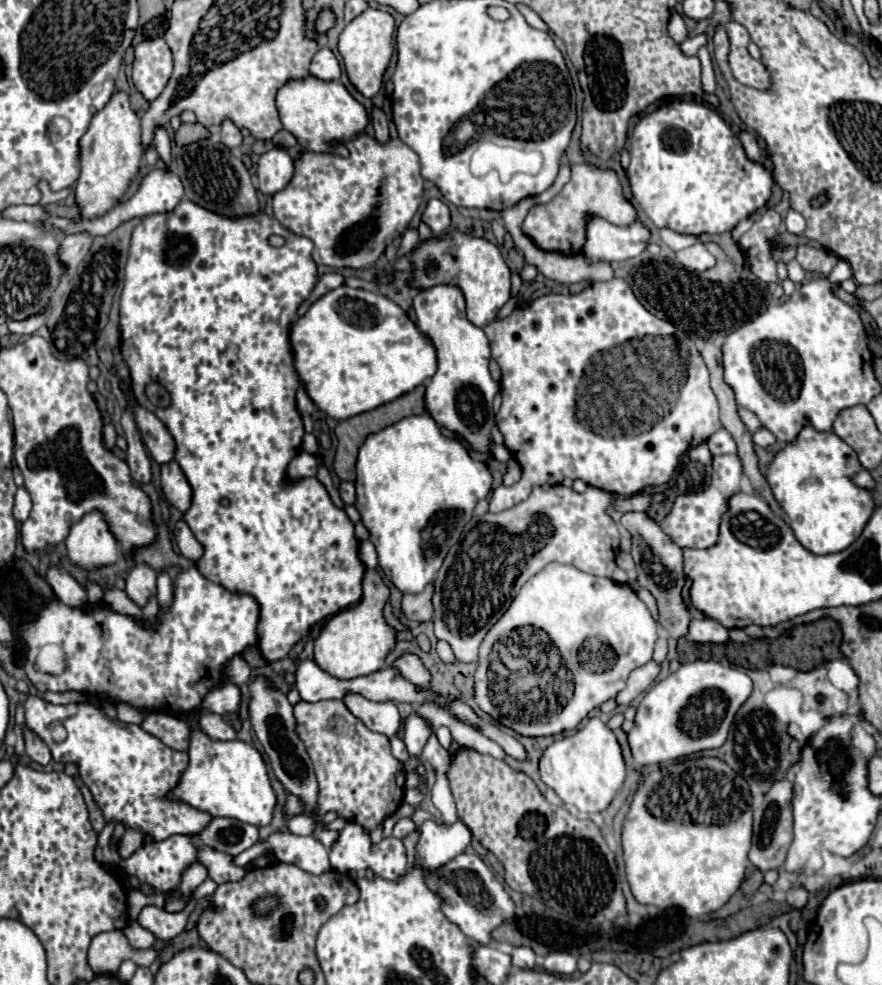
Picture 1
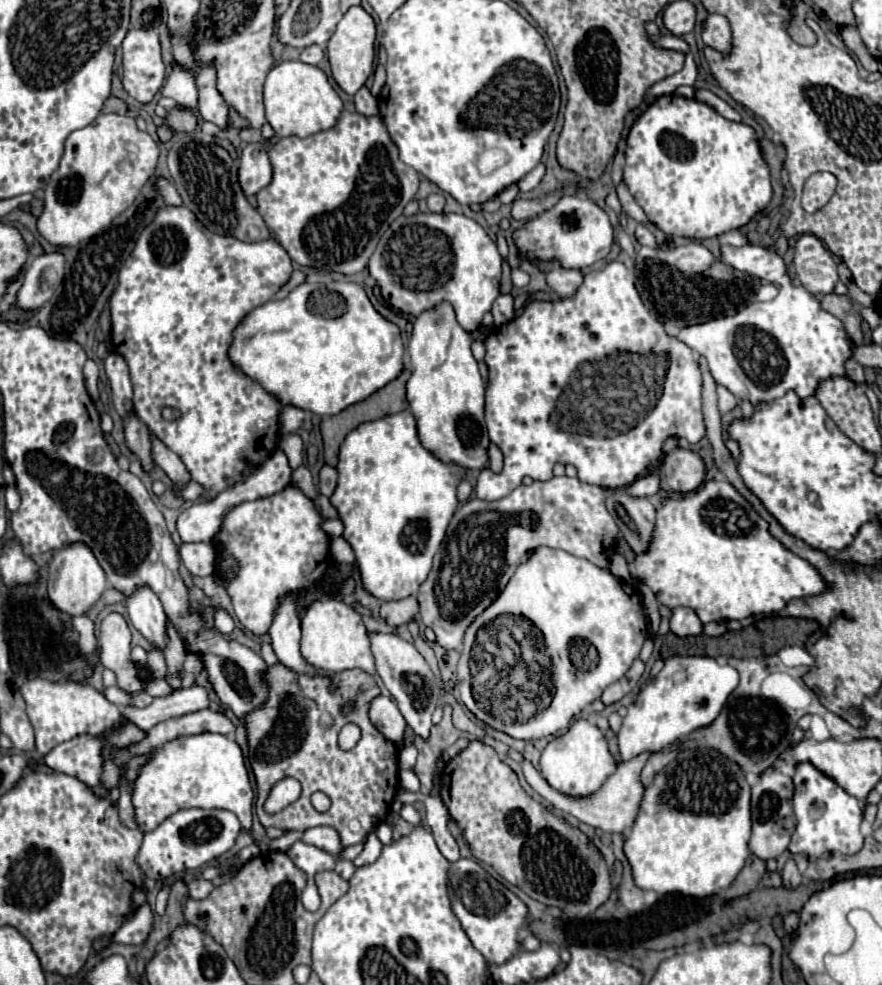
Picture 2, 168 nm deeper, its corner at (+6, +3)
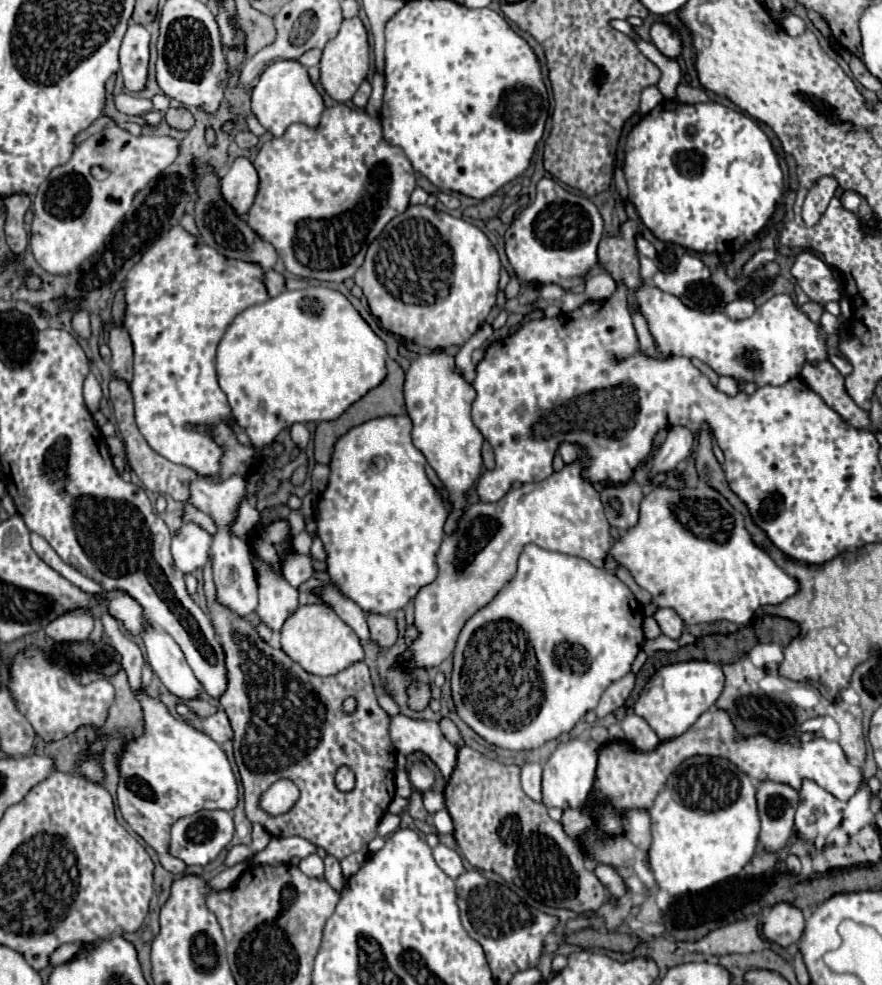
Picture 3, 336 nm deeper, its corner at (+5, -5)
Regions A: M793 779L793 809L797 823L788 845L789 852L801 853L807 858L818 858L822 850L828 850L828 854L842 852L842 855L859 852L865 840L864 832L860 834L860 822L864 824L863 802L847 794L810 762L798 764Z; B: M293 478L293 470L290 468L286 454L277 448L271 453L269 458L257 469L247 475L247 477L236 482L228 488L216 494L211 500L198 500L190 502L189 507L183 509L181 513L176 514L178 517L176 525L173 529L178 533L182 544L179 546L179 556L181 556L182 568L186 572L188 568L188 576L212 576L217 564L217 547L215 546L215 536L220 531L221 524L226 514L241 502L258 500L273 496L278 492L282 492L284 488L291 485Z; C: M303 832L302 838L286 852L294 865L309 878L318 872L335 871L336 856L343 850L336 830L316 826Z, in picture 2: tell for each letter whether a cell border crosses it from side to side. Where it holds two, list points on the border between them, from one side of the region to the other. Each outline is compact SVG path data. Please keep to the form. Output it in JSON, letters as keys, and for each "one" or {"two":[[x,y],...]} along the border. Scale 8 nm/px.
{"A":"one","B":{"two":[[182,543],[204,542],[214,545]]},"C":{"two":[[299,840],[315,845],[335,857]]}}

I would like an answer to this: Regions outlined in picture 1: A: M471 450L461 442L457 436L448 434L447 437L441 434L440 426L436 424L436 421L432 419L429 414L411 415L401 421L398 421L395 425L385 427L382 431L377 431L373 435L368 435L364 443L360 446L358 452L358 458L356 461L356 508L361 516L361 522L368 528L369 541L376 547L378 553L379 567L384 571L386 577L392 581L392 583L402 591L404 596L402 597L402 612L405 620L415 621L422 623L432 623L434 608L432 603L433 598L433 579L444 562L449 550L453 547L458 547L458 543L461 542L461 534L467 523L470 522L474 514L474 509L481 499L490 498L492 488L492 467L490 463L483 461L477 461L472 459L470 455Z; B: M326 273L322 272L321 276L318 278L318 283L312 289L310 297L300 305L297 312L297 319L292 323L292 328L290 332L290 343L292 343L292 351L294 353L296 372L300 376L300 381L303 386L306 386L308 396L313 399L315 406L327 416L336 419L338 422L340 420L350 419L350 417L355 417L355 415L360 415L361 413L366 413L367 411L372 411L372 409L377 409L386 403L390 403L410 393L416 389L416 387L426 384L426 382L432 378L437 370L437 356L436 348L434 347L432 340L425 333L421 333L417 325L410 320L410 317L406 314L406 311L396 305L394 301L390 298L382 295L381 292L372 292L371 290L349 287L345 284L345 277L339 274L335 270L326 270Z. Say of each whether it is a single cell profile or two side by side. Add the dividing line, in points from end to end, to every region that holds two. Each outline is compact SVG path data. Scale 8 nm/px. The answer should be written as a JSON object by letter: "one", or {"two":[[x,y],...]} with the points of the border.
{"A":{"two":[[432,582],[429,582],[418,592],[403,593]]},"B":{"two":[[345,284],[326,292],[304,314],[297,318]]}}

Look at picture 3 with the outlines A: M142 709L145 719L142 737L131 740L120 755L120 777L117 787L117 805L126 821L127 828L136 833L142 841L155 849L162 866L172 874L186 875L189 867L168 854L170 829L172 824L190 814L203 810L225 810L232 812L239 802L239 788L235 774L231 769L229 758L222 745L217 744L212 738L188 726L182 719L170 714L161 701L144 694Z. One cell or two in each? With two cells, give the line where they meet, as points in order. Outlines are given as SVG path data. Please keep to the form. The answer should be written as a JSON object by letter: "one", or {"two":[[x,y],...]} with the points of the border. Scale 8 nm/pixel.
{"A":"one"}

